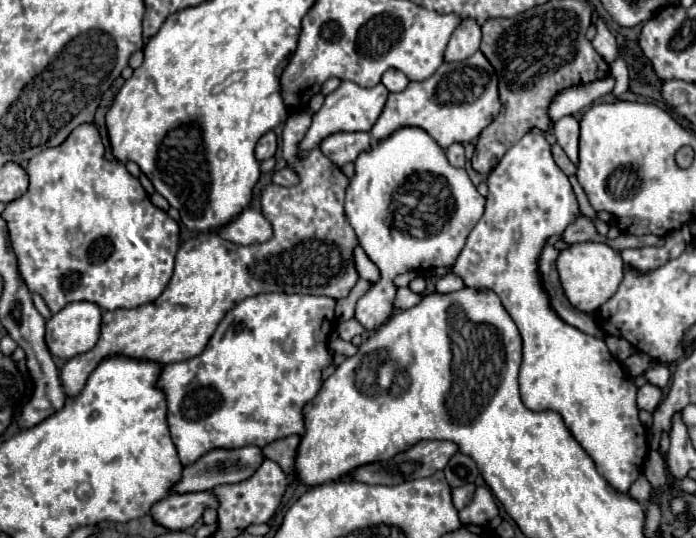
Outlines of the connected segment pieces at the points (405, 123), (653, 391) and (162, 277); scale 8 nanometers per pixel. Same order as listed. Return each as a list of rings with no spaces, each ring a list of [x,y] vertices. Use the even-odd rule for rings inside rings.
[[[476,51],[458,63],[442,63],[438,71],[424,81],[410,81],[400,93],[390,93],[378,121],[370,129],[372,141],[378,143],[402,127],[424,129],[442,149],[452,143],[468,145],[484,127],[488,127],[500,111],[498,79],[488,59]]]
[[[646,383],[644,387],[638,389],[638,401],[636,403],[638,403],[638,409],[652,413],[656,409],[656,405],[660,403],[660,399],[662,399],[662,391],[658,387]]]
[[[86,123],[86,125],[80,125],[76,127],[68,139],[58,145],[58,147],[52,147],[52,149],[46,149],[38,155],[34,155],[30,161],[28,161],[28,175],[30,175],[30,187],[28,191],[16,199],[16,201],[10,201],[2,213],[2,219],[8,223],[8,231],[10,231],[10,243],[12,243],[12,249],[14,253],[18,255],[18,273],[22,275],[22,281],[26,283],[26,287],[38,295],[42,295],[42,299],[46,301],[48,309],[52,313],[58,313],[66,303],[72,303],[72,301],[90,301],[90,303],[96,303],[100,305],[102,309],[106,311],[114,311],[114,309],[132,309],[132,307],[140,307],[144,303],[152,303],[160,293],[162,289],[166,287],[166,283],[170,281],[172,277],[172,269],[174,269],[174,255],[178,251],[178,235],[180,235],[180,227],[174,219],[170,219],[162,209],[154,207],[152,201],[148,199],[146,191],[142,189],[140,181],[134,179],[126,167],[122,163],[114,163],[114,161],[108,161],[104,159],[104,145],[102,145],[102,139],[96,131],[94,125]]]

